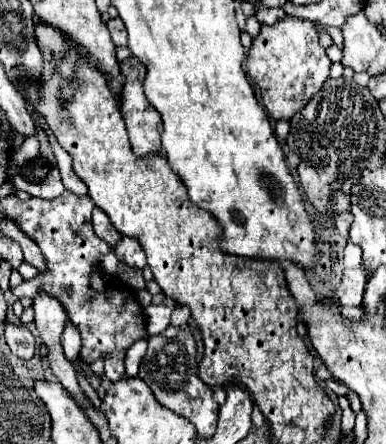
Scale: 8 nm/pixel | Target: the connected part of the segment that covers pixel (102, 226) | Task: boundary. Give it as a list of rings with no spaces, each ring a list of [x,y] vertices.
[[[101,208],[93,210],[93,230],[99,238],[103,238],[111,248],[117,246],[117,242],[121,240],[121,234],[113,228],[113,224],[109,222],[107,214]]]

